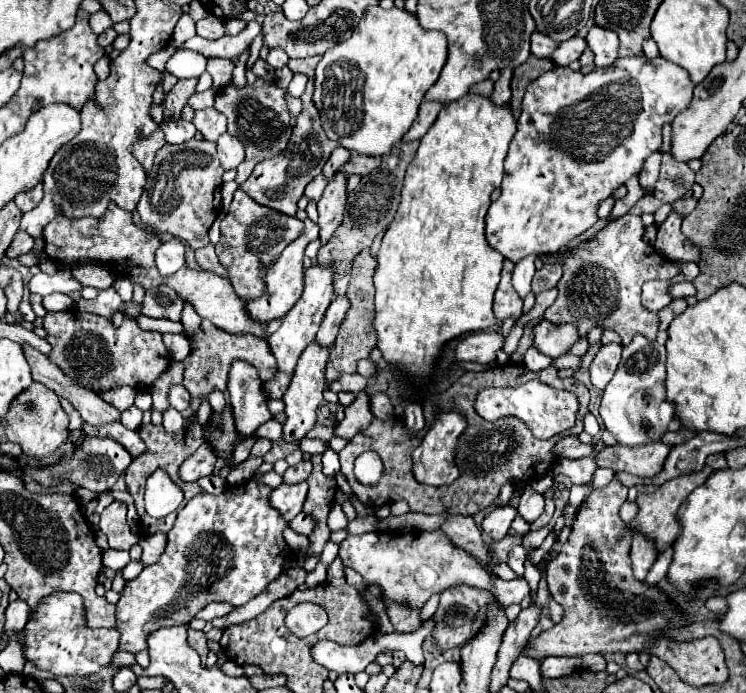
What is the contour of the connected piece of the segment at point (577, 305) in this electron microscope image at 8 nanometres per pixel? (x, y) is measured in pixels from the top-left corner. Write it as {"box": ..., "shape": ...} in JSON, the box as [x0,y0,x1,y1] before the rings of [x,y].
{"box":[539,215,681,347],"shape":[[[623,215],[607,223],[591,241],[581,241],[573,251],[557,255],[539,255],[543,263],[563,265],[563,277],[557,283],[559,297],[545,311],[545,319],[555,325],[573,323],[579,337],[585,339],[593,327],[613,329],[621,335],[621,345],[627,347],[631,339],[641,333],[649,341],[657,335],[657,313],[649,313],[641,305],[641,285],[651,279],[673,279],[681,271],[681,263],[661,257],[645,239],[645,227],[639,215]]]}

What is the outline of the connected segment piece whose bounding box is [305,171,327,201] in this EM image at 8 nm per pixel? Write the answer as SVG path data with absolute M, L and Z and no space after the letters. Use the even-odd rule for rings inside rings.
M321 171L321 173L319 173L319 175L305 187L305 197L319 201L319 197L321 197L325 185L327 185L327 179L325 179L325 175L323 175L323 171Z

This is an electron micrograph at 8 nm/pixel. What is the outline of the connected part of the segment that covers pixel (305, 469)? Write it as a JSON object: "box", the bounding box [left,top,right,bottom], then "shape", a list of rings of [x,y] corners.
{"box":[283,461,313,483],"shape":[[[301,461],[297,467],[289,467],[287,471],[285,471],[285,475],[283,475],[283,481],[285,483],[301,483],[301,481],[305,481],[309,475],[311,475],[311,469],[313,469],[313,465],[311,465],[311,461]]]}

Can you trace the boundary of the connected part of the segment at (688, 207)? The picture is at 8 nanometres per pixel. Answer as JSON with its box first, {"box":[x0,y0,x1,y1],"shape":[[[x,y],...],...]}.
{"box":[672,197,698,218],"shape":[[[689,197],[687,199],[678,199],[672,204],[672,209],[677,211],[681,217],[685,218],[695,209],[697,203],[698,200],[694,199],[693,197]]]}

